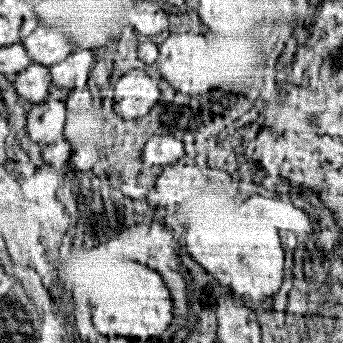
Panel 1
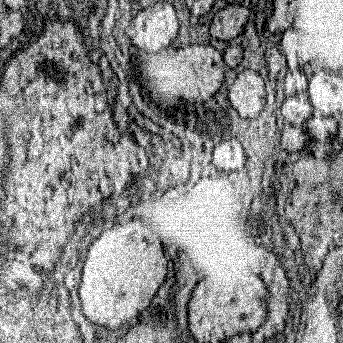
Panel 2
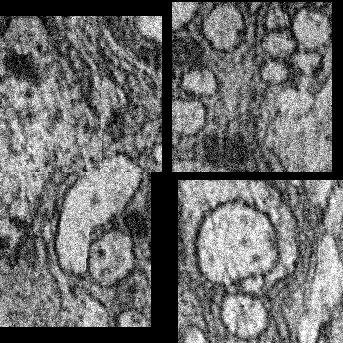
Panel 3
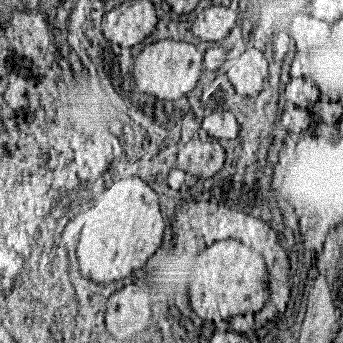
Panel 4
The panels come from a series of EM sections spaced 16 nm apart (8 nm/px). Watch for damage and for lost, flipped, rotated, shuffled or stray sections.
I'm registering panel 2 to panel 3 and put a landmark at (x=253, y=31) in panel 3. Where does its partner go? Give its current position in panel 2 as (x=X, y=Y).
(x=273, y=96)

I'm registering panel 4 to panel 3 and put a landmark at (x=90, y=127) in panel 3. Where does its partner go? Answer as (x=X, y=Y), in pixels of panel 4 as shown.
(x=86, y=131)

